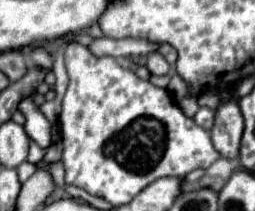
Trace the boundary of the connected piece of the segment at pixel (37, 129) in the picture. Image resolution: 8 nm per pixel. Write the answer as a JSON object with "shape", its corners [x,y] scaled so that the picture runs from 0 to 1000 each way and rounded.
{"shape":[[[125,431],[118,450],[102,450],[102,460],[78,479],[71,526],[102,555],[102,583],[94,583],[102,640],[110,640],[133,678],[173,701],[204,687],[204,583],[173,555],[173,536],[165,536],[157,507],[141,498],[133,460],[141,460],[141,431]]]}

